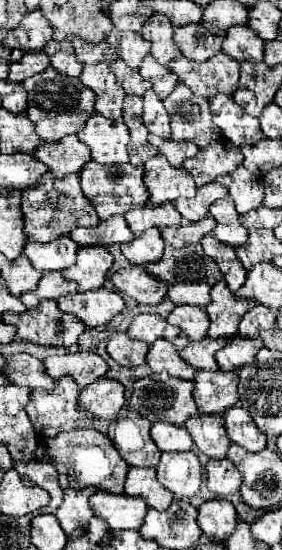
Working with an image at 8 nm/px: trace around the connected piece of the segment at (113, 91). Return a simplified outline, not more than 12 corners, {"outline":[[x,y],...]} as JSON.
{"outline":[[107,64],[79,78],[97,96],[95,112],[121,118],[125,92]]}

